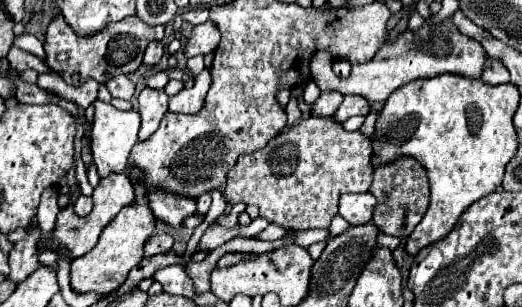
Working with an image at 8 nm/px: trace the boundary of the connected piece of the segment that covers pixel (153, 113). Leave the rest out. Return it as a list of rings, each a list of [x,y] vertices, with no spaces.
[[[144,88],[138,96],[138,112],[142,116],[142,126],[138,132],[138,140],[150,138],[162,120],[162,116],[168,112],[168,94],[164,90],[152,90]]]

